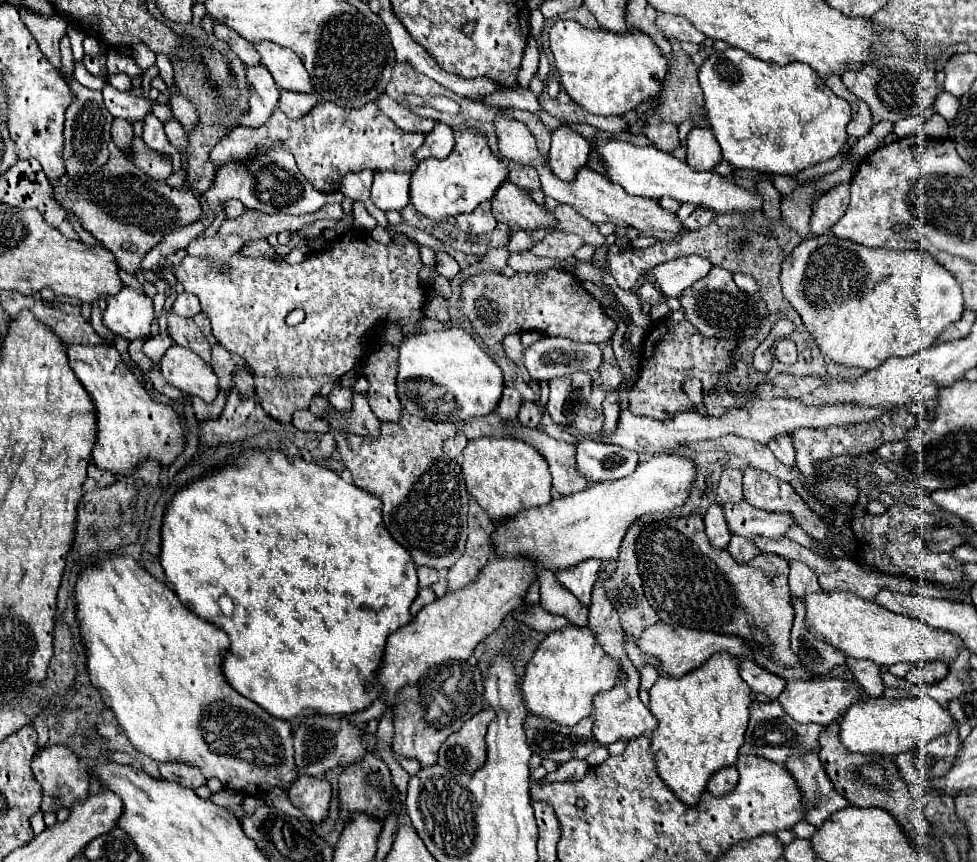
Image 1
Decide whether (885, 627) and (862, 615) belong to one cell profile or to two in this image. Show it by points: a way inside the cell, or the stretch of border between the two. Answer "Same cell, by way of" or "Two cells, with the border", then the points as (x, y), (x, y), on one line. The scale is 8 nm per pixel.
Same cell, by way of (875, 623)

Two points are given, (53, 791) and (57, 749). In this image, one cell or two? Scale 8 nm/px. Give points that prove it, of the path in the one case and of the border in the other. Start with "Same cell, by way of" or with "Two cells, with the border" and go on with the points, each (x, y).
Same cell, by way of (48, 770)

